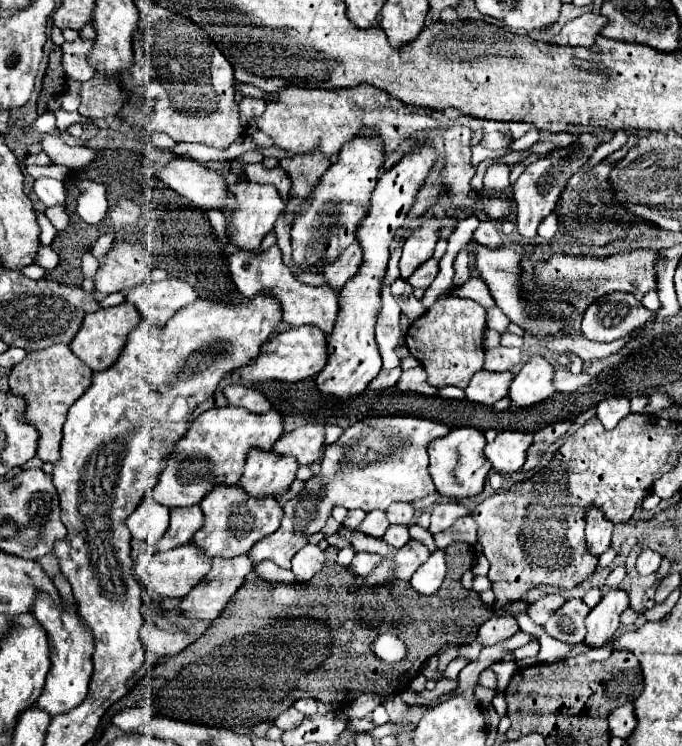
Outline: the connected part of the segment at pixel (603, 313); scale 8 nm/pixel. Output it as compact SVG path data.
M609 293L597 299L583 313L583 337L597 343L611 343L645 325L655 313L647 311L631 293Z

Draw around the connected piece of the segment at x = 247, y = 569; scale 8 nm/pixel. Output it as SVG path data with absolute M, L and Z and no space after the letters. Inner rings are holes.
M249 553L231 559L213 557L211 565L211 571L201 579L201 583L179 603L185 617L215 619L251 573L253 559Z

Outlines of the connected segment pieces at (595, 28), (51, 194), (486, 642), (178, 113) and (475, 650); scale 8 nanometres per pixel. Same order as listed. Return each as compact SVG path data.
M585 13L577 19L571 19L563 29L561 35L569 39L569 45L583 45L589 47L593 45L595 37L599 35L599 29L607 23L607 17L595 15L595 13Z
M37 177L33 181L33 191L47 207L59 205L59 203L65 201L63 183L57 181L57 179L51 179L51 177Z
M493 615L489 621L485 621L481 627L479 627L479 635L477 635L477 641L483 645L483 647L493 647L497 643L503 643L507 641L509 637L513 637L519 629L517 621L513 617L499 617L499 615Z
M137 1L137 7L139 31L133 37L133 65L121 79L133 99L119 113L121 123L167 133L175 141L227 149L245 133L233 97L233 67L191 19L171 13L155 1Z
M473 641L473 643L463 645L463 647L459 649L459 657L465 657L465 659L469 659L469 661L475 661L475 659L479 657L479 649L481 649L481 645L479 645L477 641Z

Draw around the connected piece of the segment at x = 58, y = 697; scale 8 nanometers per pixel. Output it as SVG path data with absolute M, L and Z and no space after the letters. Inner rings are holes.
M41 591L35 597L33 615L43 625L49 637L49 651L51 651L51 669L47 673L47 683L37 699L39 709L45 709L49 715L67 713L73 707L77 707L89 691L89 679L93 673L93 651L95 651L95 637L93 631L89 631L89 625L81 621L81 615L77 615L77 603L67 603L61 599L55 603L55 599Z

